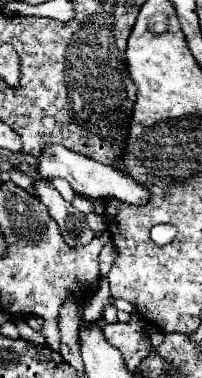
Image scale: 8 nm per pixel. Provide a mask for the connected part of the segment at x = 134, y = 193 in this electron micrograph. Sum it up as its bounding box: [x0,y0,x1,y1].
[35,145,149,203]

